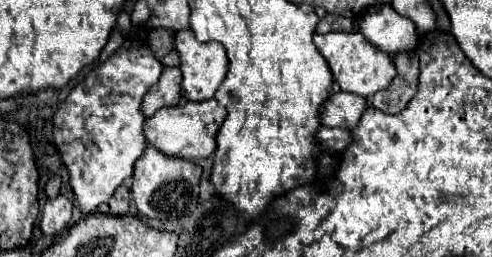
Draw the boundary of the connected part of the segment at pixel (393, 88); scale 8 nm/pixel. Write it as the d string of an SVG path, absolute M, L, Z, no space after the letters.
M401 51L395 57L397 77L385 89L373 95L373 107L385 113L401 113L409 99L415 95L419 79L419 59L415 51Z

